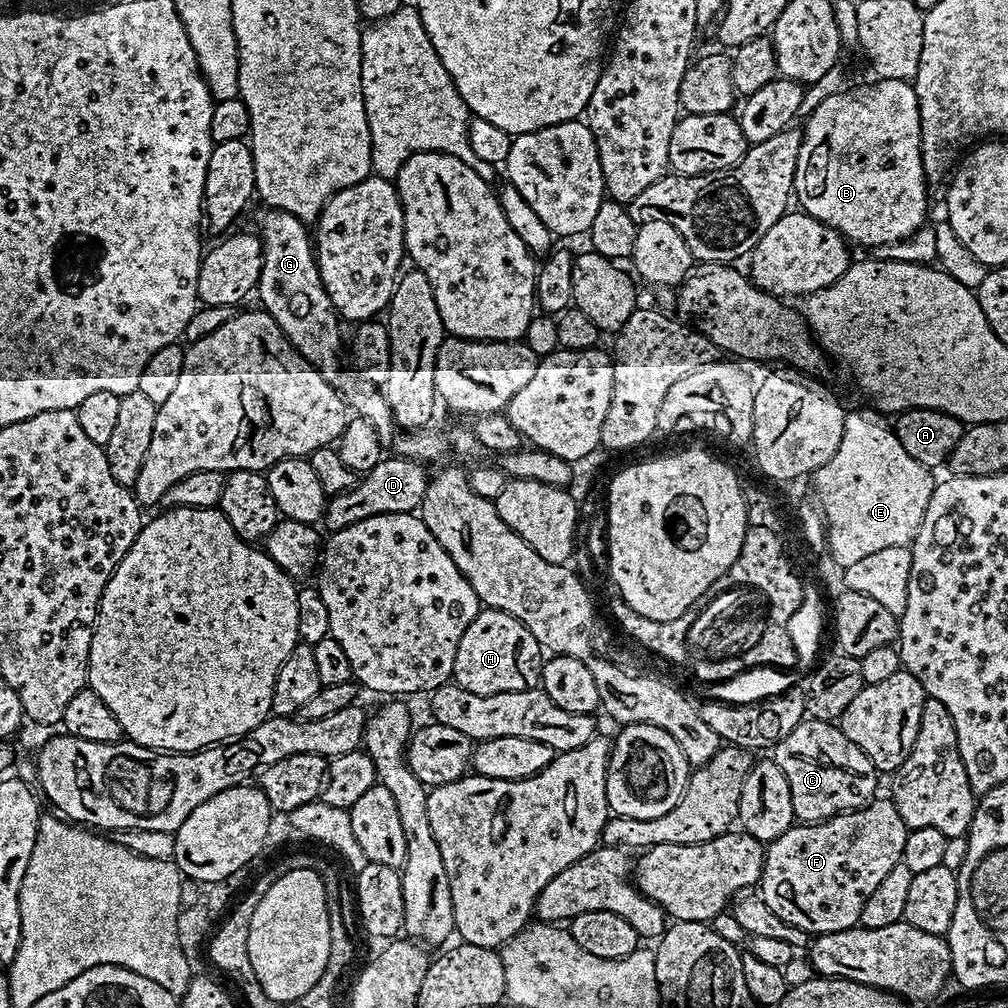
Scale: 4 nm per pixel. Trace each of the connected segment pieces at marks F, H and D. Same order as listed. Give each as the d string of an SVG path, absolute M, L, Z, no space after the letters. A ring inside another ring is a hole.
M885 798L885 800L880 799L873 799L871 802L865 804L863 808L853 808L850 812L840 812L837 816L831 816L828 820L821 820L819 824L793 823L792 827L787 828L777 840L771 841L767 845L764 853L764 873L760 875L758 892L766 902L766 906L770 906L772 913L781 922L795 928L801 928L803 932L809 934L841 932L847 928L854 928L859 925L862 906L866 906L866 898L870 898L870 894L874 894L874 890L878 887L878 882L882 882L882 878L886 878L886 874L890 874L890 870L894 870L894 866L901 863L904 855L904 847L906 846L906 838L910 831L908 825L905 824L896 809L895 803L888 798Z
M484 608L474 622L466 626L466 634L462 634L462 642L458 642L452 680L459 688L470 690L470 694L483 696L535 688L542 680L542 649L520 620L493 608Z
M399 454L385 455L374 466L374 470L363 473L347 492L339 492L327 501L322 524L328 527L329 533L342 530L354 522L362 522L362 518L370 518L378 514L402 514L416 512L423 505L424 495L430 483L430 472L419 460Z

